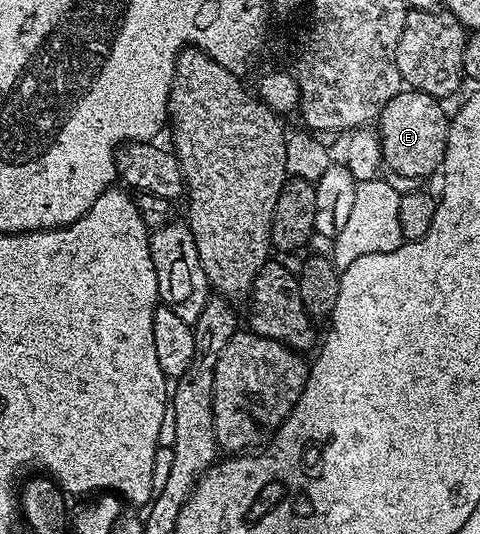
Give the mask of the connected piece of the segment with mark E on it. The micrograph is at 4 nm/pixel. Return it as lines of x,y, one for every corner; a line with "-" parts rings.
401,90
383,108
376,119
376,133
382,144
382,163
398,176
418,180
430,176
442,167
448,146
451,117
442,109
443,101
423,92

